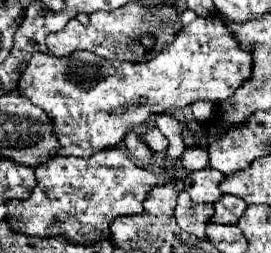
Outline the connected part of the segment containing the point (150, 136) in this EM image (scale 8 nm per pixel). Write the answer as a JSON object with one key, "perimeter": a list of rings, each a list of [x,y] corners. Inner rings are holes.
{"perimeter":[[[149,127],[147,129],[147,133],[143,135],[143,139],[145,139],[145,143],[153,149],[153,151],[157,151],[157,153],[163,153],[165,149],[167,149],[167,137],[157,129],[157,127]]]}

